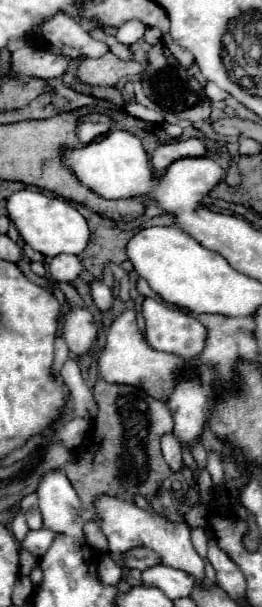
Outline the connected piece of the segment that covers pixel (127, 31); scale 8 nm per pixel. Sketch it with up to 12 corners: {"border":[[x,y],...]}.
{"border":[[138,20],[118,28],[116,40],[134,44],[144,36],[146,26]]}

